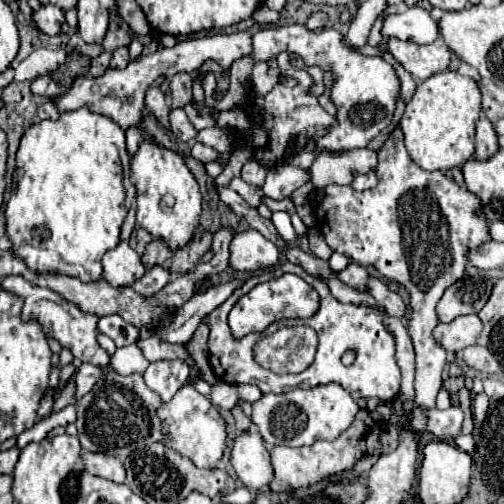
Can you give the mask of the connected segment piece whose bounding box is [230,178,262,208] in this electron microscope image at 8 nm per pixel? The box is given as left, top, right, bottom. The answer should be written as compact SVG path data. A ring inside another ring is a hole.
M234 178L234 180L230 182L230 188L236 190L252 208L258 208L258 206L260 206L260 198L262 198L260 188L246 184L242 178Z

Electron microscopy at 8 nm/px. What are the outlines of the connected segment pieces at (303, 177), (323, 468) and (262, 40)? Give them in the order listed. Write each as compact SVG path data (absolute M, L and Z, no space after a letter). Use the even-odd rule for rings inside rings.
M290 164L274 166L268 170L262 192L264 192L264 196L270 196L274 200L282 200L282 198L288 198L296 188L300 188L308 180L310 180L310 174L304 168L296 168Z
M360 410L352 422L352 426L334 442L328 440L318 440L310 446L272 446L270 456L272 456L272 466L274 466L274 482L270 484L272 492L292 492L298 488L312 486L324 478L348 472L354 468L358 460L362 460L366 454L378 454L382 452L380 444L380 424L378 420L372 418L368 410Z
M292 24L292 26L280 26L280 28L264 28L258 30L252 36L254 50L252 56L256 60L268 60L272 56L278 56L278 52L296 52L302 56L306 66L320 64L324 70L332 70L336 76L336 84L332 88L332 102L338 108L338 126L334 130L326 132L322 138L316 138L314 142L324 148L332 150L350 150L350 148L364 148L374 136L378 136L392 120L396 102L400 98L400 78L394 72L394 68L384 62L380 56L368 58L362 56L342 42L342 34L332 28L322 30L308 30L306 26Z

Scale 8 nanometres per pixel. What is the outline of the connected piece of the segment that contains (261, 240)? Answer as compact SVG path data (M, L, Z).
M256 230L238 232L230 242L230 266L238 272L256 272L278 264L280 250Z

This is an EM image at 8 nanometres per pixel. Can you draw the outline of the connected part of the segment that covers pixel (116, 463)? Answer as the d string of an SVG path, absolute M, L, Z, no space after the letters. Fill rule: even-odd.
M82 452L82 462L84 462L84 470L94 476L114 480L114 482L126 480L126 470L122 462L114 456L108 456L102 452Z

